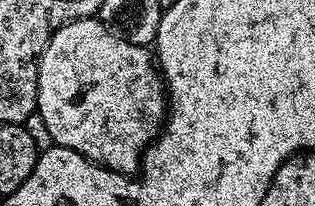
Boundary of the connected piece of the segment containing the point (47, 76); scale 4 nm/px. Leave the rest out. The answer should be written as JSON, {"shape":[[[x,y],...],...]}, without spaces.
{"shape":[[[96,16],[80,17],[51,35],[37,65],[37,108],[54,145],[79,151],[87,160],[106,169],[133,175],[138,172],[143,151],[161,132],[167,117],[165,82],[154,54],[125,37],[116,37],[110,26]]]}

